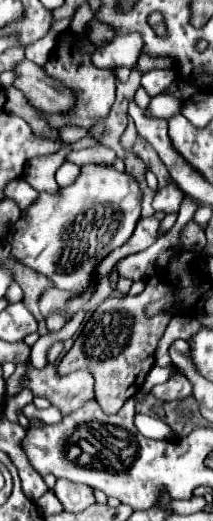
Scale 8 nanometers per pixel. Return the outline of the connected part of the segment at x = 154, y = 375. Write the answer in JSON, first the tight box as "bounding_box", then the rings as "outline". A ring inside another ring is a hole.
{"bounding_box":[141,366,177,394],"outline":[[[155,366],[155,368],[153,368],[149,374],[147,374],[145,384],[141,386],[141,390],[149,394],[153,386],[157,386],[157,384],[161,384],[161,382],[169,380],[169,376],[171,376],[173,372],[177,372],[177,368],[175,368],[175,366],[167,366],[167,368],[159,368],[159,366]]]}

